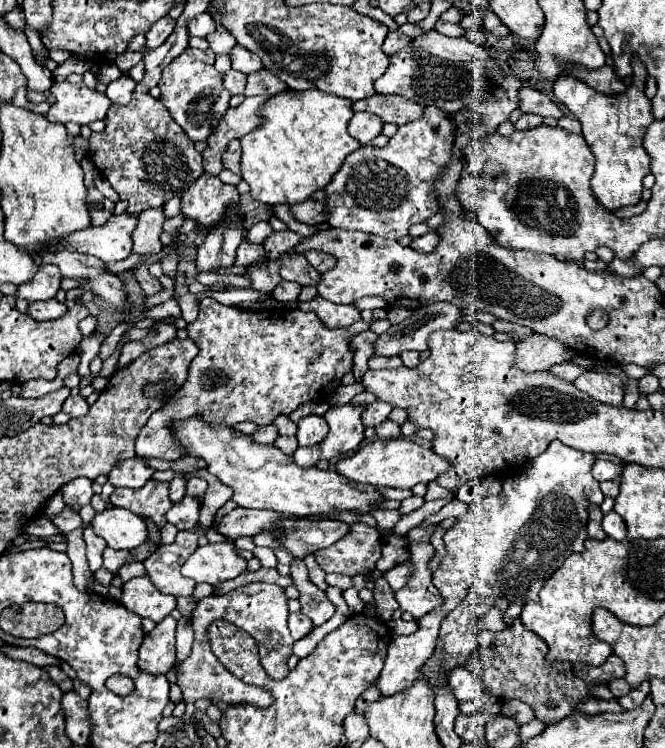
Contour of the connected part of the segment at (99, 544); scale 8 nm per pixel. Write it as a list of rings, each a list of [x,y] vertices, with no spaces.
[[[88,525],[83,532],[83,539],[86,544],[86,557],[90,570],[95,573],[103,564],[103,552],[107,543],[101,537],[94,535],[92,525]]]

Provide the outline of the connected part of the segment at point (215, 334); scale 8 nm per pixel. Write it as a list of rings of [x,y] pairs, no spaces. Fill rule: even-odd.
[[[204,297],[200,301],[200,315],[194,323],[186,327],[190,339],[198,345],[200,353],[192,361],[188,379],[184,387],[178,391],[178,403],[166,405],[152,413],[148,423],[140,429],[136,439],[136,455],[138,457],[158,457],[166,461],[174,461],[184,455],[180,445],[176,443],[168,423],[174,419],[186,419],[194,413],[200,413],[208,421],[224,421],[228,425],[236,425],[242,421],[254,421],[258,425],[270,425],[278,415],[288,415],[296,407],[316,401],[328,399],[334,389],[340,387],[342,377],[352,371],[352,353],[348,349],[350,329],[328,329],[316,319],[312,313],[304,313],[300,309],[240,309],[240,307],[226,307],[214,301],[212,297]]]

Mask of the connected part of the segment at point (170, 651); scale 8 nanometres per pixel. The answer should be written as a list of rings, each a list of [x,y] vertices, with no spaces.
[[[164,617],[156,627],[146,633],[140,651],[138,667],[148,673],[166,673],[176,661],[176,619]]]

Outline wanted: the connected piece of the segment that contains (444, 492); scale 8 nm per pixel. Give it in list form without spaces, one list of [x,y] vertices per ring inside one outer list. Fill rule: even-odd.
[[[432,481],[432,483],[428,483],[428,493],[424,495],[424,499],[426,499],[426,501],[446,499],[446,497],[450,497],[450,495],[452,495],[450,489],[444,489],[444,487],[440,487],[436,481]]]

